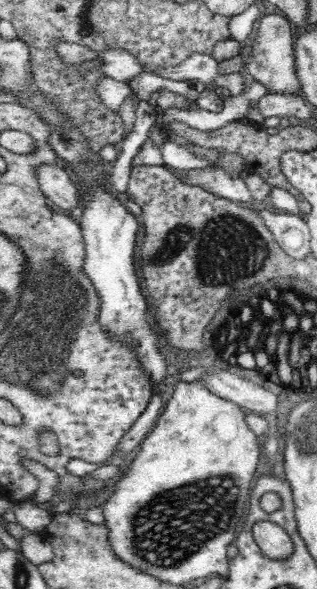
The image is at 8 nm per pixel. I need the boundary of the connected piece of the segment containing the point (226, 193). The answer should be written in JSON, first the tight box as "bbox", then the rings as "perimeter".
{"bbox":[201,168,251,202],"perimeter":[[[202,168],[201,186],[210,194],[232,202],[251,202],[251,194],[246,186],[244,176],[232,179],[224,169]]]}

